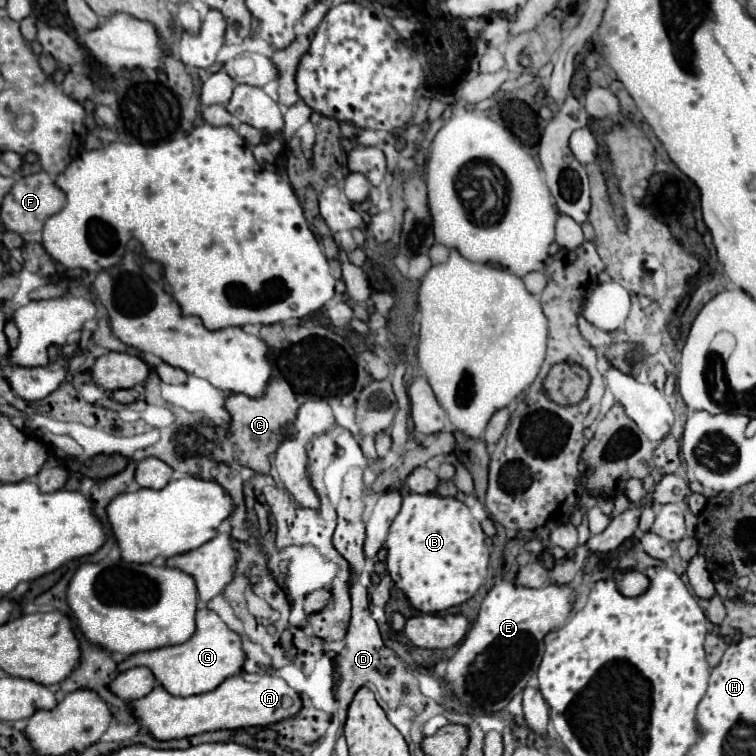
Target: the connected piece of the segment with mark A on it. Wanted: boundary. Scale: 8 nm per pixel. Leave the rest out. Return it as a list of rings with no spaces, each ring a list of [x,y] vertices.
[[[238,673],[228,677],[210,693],[192,695],[192,697],[174,697],[162,685],[156,685],[146,697],[132,701],[134,715],[138,721],[148,727],[148,731],[158,741],[182,739],[206,731],[218,729],[246,729],[250,727],[268,727],[284,717],[294,717],[300,713],[302,699],[300,695],[286,685],[284,679],[274,675],[258,673]]]

